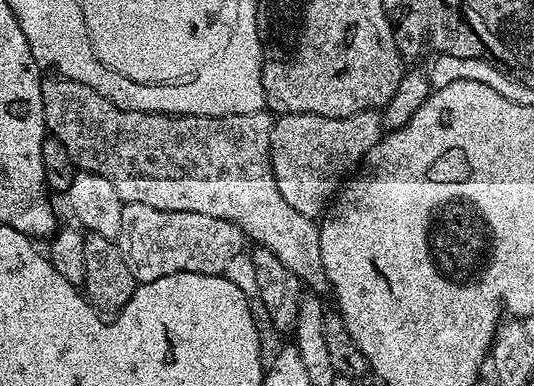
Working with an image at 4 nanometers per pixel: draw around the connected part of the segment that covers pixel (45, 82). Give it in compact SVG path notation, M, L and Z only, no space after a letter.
M56 74L49 75L49 77L49 80L47 77L40 81L42 106L44 107L44 126L51 136L58 138L58 142L62 142L62 146L66 146L66 154L70 154L72 163L76 165L79 171L102 174L102 178L106 178L106 182L110 182L110 186L114 186L114 190L118 190L120 199L125 204L154 206L154 210L207 214L210 218L222 218L226 222L236 224L253 245L266 248L275 254L282 262L282 266L286 266L286 270L290 270L298 277L301 285L308 287L309 284L312 287L309 289L316 294L324 294L324 292L329 291L326 270L322 266L322 258L320 257L319 223L313 217L298 214L298 210L294 210L291 199L285 194L285 191L283 194L280 190L281 181L272 172L272 126L274 116L271 111L251 112L249 116L168 116L165 112L135 112L134 110L122 110L118 106L114 106L114 102L102 98L102 94L98 94L98 90L90 90L90 86L82 86L82 82L66 80Z

